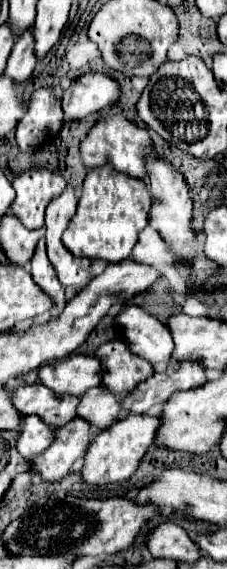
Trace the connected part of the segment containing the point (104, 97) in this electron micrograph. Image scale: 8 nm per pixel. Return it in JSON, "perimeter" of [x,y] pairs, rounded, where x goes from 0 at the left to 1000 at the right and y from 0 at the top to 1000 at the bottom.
{"perimeter":[[[388,128],[317,142],[273,167],[273,192],[291,213],[352,213],[396,199],[511,185],[529,174],[529,149],[458,128]]]}

